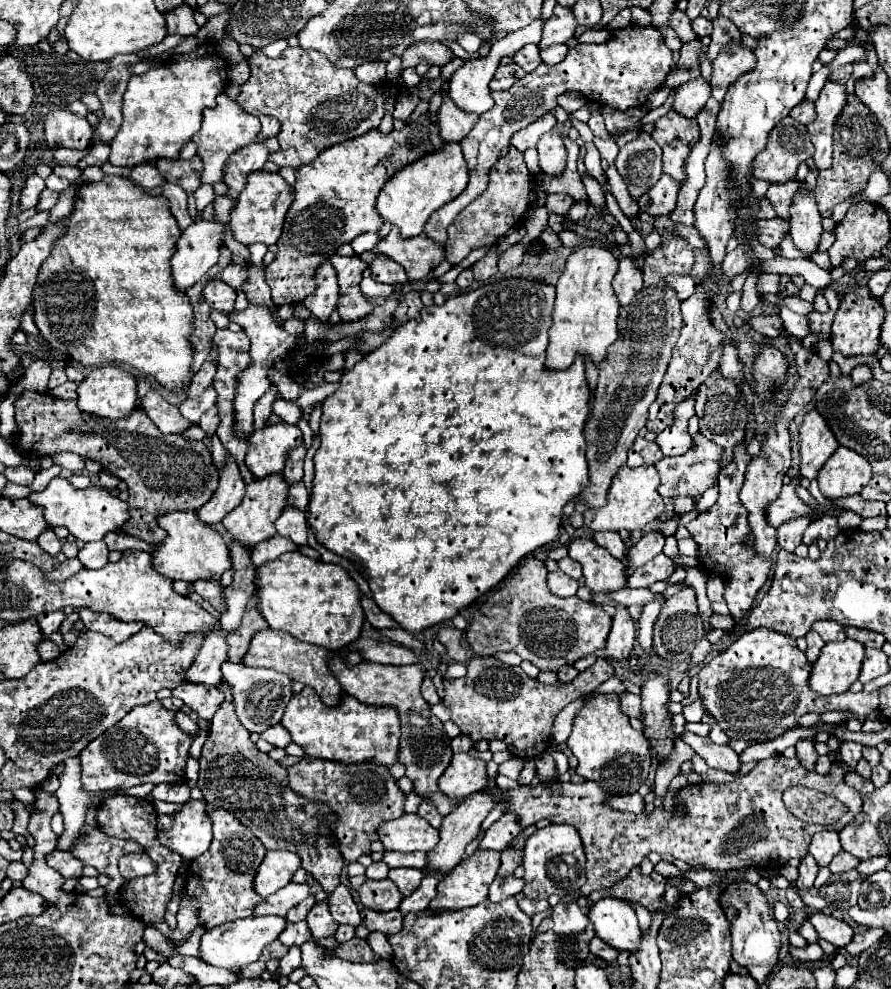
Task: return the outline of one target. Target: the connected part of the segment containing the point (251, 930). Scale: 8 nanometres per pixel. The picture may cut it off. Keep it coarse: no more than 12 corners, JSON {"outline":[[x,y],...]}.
{"outline":[[245,917],[207,929],[199,959],[245,967],[285,929],[285,917]]}

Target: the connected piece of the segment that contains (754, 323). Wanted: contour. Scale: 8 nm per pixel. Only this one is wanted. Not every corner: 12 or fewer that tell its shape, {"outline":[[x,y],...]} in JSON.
{"outline":[[779,315],[749,317],[753,331],[773,339],[783,327]]}

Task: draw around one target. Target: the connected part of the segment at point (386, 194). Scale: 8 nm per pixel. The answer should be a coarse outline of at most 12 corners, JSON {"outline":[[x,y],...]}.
{"outline":[[459,143],[405,165],[377,211],[403,237],[467,187]]}

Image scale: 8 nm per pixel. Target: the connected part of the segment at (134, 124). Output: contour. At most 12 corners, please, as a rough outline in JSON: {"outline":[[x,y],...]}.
{"outline":[[211,41],[131,75],[111,165],[177,159],[225,89]]}

